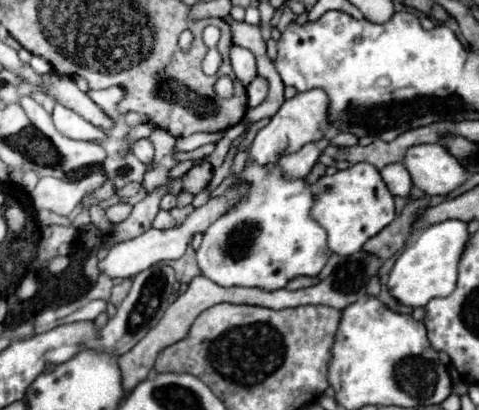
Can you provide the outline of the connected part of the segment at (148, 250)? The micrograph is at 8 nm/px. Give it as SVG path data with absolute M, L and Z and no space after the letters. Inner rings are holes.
M237 187L233 191L227 189L227 193L223 197L209 199L203 207L199 207L191 215L187 215L187 219L181 225L175 225L171 229L149 229L149 231L145 231L143 235L139 235L135 239L129 239L129 241L113 245L111 251L109 251L109 255L99 263L99 269L103 273L107 273L109 277L125 279L125 277L135 277L137 273L145 271L147 267L151 267L151 265L155 265L159 261L179 259L185 253L191 237L197 235L197 233L203 233L209 227L209 223L213 223L213 219L219 219L225 211L229 211L229 207L237 201L237 197L241 195L241 191L243 191L243 187Z

